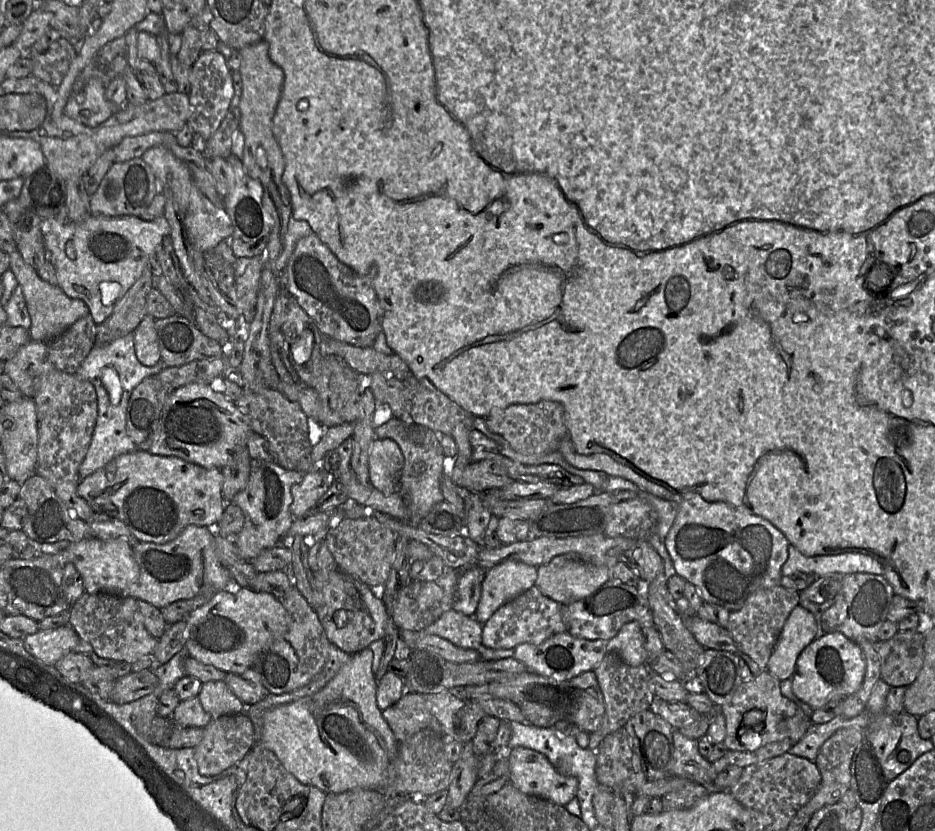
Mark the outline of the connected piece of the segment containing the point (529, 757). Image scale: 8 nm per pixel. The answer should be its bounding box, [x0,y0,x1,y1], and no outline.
[503,747,578,806]

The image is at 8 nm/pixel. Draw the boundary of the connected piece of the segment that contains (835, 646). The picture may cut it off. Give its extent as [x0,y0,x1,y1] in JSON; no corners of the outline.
[791,632,866,710]

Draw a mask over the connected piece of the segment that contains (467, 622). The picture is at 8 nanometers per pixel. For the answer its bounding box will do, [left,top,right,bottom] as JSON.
[424,609,514,660]

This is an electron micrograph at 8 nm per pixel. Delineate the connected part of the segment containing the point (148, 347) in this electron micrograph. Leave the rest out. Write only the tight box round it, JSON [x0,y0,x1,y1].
[134,314,161,366]

